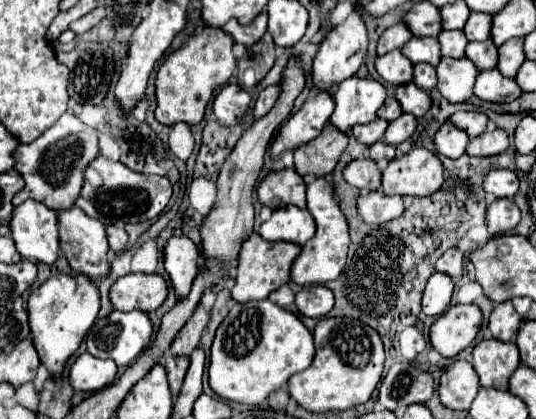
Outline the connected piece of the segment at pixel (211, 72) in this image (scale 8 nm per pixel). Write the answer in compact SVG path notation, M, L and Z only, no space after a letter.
M206 26L194 32L182 48L166 58L156 76L156 120L164 126L174 126L178 122L200 124L204 118L206 104L216 86L228 82L236 70L236 60L232 56L234 40L222 32L222 28Z

